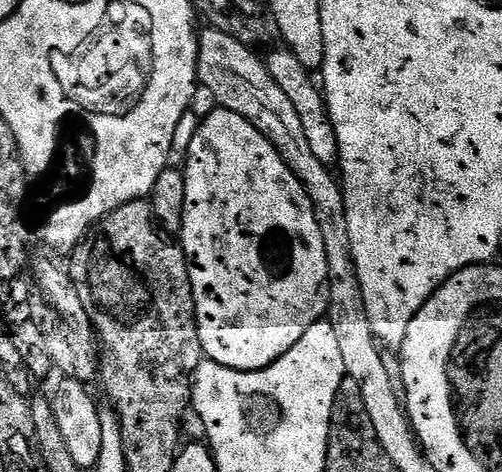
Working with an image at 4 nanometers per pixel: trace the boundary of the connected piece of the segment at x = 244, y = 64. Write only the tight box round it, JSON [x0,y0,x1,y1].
[196,28,284,146]

